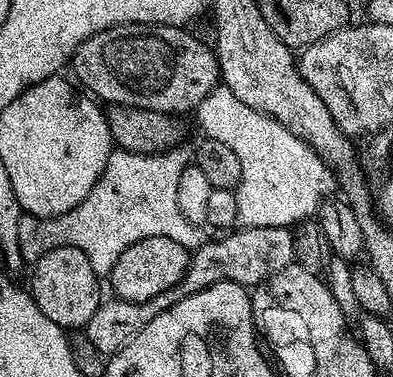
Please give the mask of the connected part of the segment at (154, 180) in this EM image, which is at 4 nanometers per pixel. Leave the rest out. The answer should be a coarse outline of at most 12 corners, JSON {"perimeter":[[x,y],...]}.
{"perimeter":[[192,149],[112,151],[85,202],[23,215],[24,265],[73,246],[107,278],[145,238],[208,233],[177,206]]}

